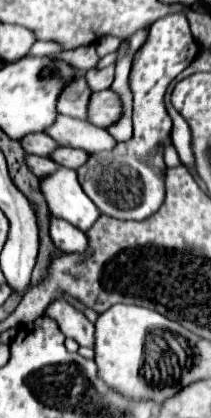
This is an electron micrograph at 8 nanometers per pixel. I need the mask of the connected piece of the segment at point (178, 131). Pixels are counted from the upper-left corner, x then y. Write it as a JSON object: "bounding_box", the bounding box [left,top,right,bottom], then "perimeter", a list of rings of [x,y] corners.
{"bounding_box":[164,94,194,166],"perimeter":[[[166,94],[164,102],[166,102],[166,110],[168,110],[168,114],[170,114],[172,122],[174,122],[174,126],[172,126],[172,142],[174,142],[174,148],[178,150],[180,160],[182,160],[184,166],[194,166],[192,146],[190,146],[190,140],[192,140],[190,128],[188,128],[186,120],[184,120],[184,118],[176,112],[176,108],[170,104],[170,94]]]}

